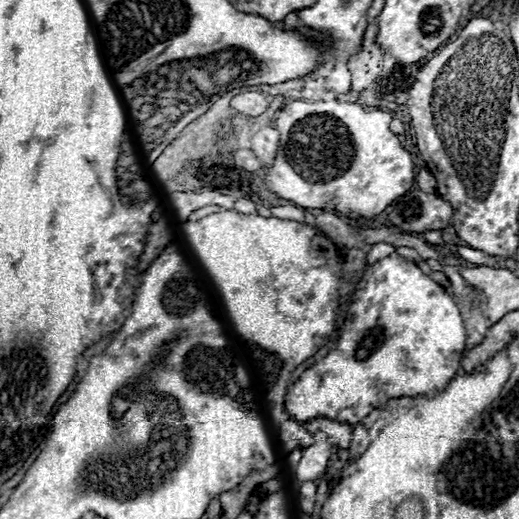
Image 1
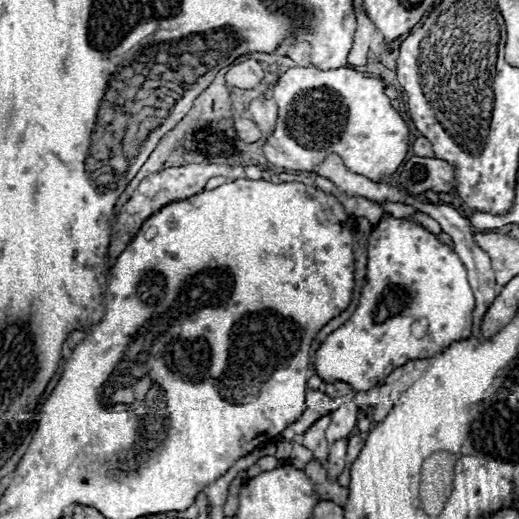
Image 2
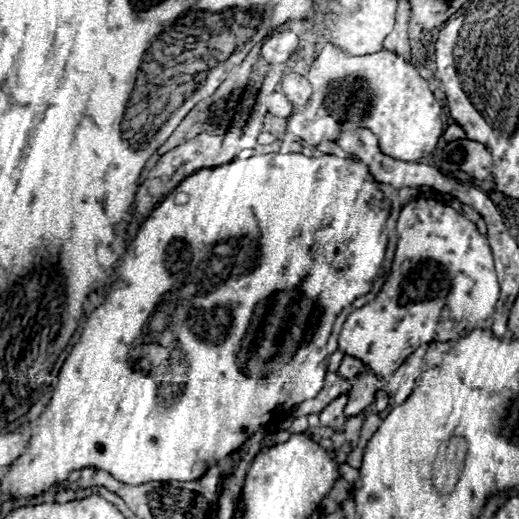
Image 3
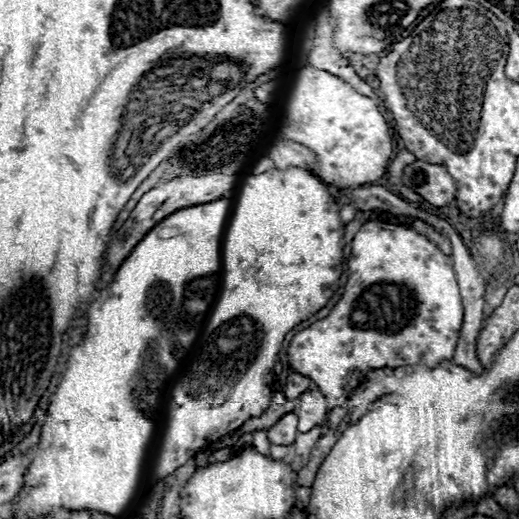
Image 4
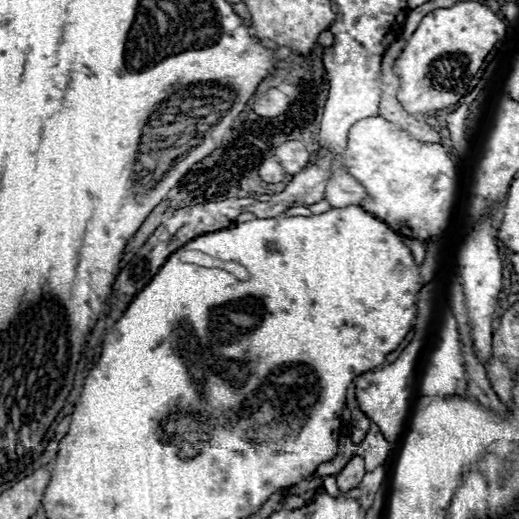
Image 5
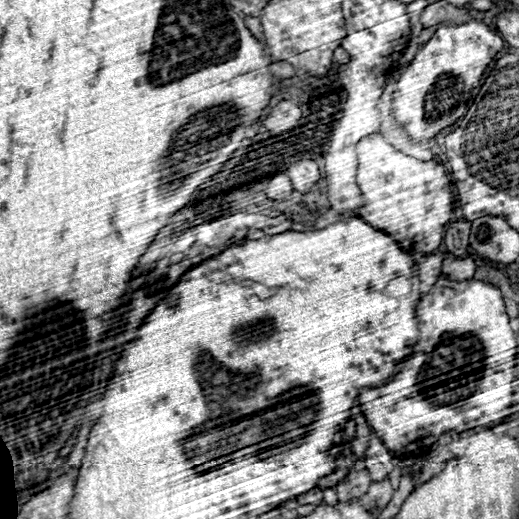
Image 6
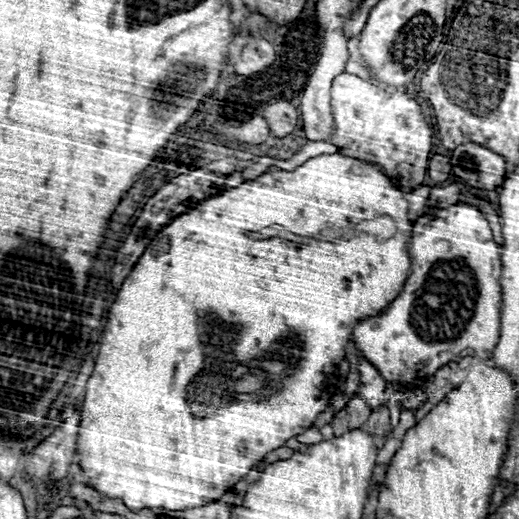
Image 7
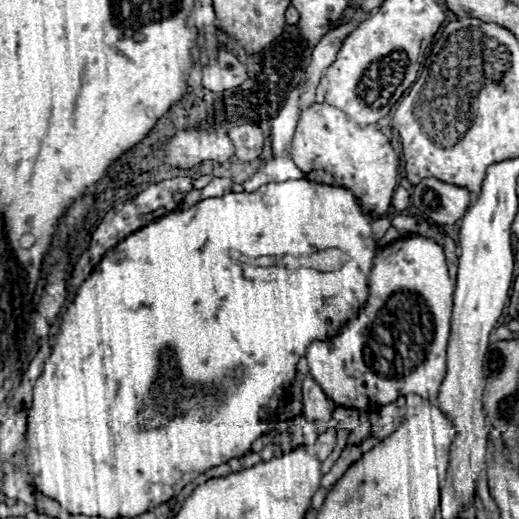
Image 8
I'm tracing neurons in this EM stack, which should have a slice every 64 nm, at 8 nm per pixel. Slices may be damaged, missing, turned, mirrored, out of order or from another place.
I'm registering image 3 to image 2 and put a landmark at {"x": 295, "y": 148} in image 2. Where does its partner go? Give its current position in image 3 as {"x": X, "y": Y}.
{"x": 330, "y": 125}

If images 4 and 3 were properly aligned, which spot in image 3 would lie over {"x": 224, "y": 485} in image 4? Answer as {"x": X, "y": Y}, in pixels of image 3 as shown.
{"x": 278, "y": 466}

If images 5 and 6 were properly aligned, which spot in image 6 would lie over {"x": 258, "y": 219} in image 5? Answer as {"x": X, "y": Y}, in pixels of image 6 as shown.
{"x": 270, "y": 236}

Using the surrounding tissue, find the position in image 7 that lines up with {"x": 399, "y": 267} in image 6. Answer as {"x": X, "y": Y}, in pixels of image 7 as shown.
{"x": 384, "y": 201}

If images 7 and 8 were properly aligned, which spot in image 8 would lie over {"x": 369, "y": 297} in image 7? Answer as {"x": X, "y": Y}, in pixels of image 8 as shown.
{"x": 322, "y": 324}

